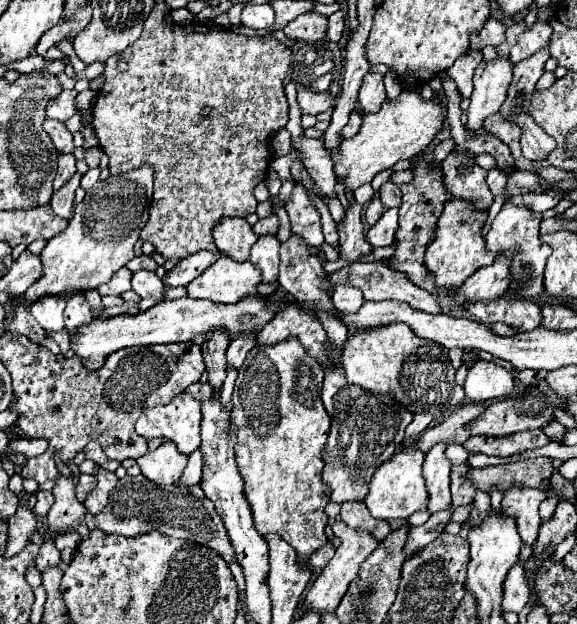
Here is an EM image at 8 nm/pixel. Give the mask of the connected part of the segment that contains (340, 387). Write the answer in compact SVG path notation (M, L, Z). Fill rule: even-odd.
M343 367L325 373L321 399L331 417L331 433L325 447L325 469L323 483L331 489L331 501L365 501L373 473L381 463L391 459L405 441L405 427L413 415L399 407L389 395L375 395L357 385L347 383Z

